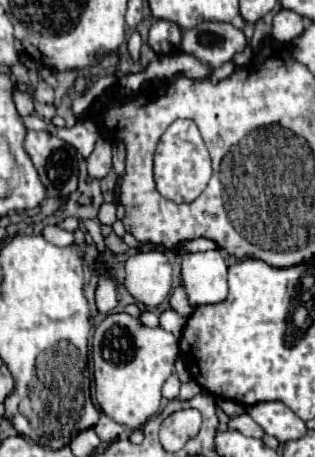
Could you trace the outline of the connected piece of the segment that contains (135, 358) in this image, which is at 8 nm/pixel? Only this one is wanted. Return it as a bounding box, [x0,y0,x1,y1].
[92,312,178,430]

